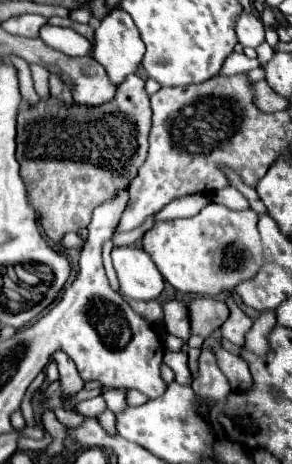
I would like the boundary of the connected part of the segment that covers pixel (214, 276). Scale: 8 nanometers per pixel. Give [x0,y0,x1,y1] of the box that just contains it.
[142,203,264,297]

